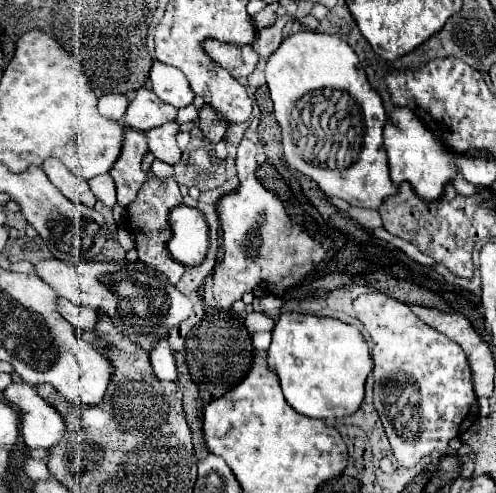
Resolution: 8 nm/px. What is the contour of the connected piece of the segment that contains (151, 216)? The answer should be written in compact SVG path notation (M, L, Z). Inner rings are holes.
M149 178L143 184L137 200L127 208L127 224L133 232L135 250L139 254L139 260L157 268L159 272L163 272L171 284L177 284L185 272L185 266L179 264L177 260L173 260L173 256L167 250L167 242L169 242L167 218L169 218L169 212L179 204L181 204L181 192L177 190L175 178Z

